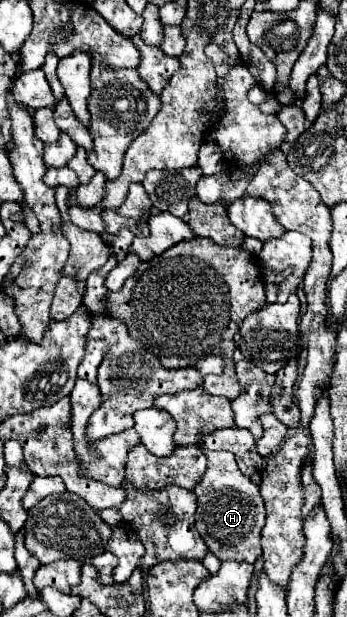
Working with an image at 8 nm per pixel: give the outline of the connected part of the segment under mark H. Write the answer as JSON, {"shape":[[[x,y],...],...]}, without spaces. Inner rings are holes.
{"shape":[[[204,451],[208,457],[208,471],[196,485],[194,493],[198,497],[196,527],[208,551],[220,561],[248,561],[254,563],[262,555],[260,531],[266,523],[264,499],[260,487],[252,483],[236,465],[236,459],[228,451]]]}

